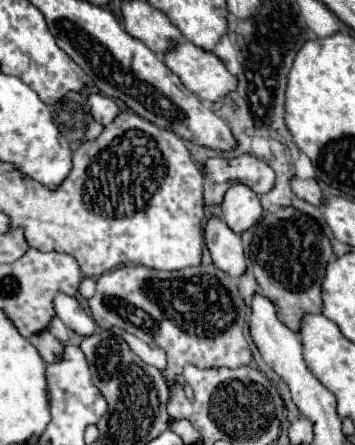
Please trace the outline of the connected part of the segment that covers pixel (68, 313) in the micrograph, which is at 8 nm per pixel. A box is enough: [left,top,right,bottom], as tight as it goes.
[53,293,95,337]

